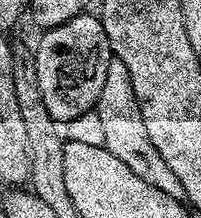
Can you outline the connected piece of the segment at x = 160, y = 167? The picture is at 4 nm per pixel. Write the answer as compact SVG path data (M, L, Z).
M112 58L109 73L105 73L105 89L101 89L97 110L103 123L105 132L103 146L107 151L113 153L117 161L129 165L129 169L133 169L133 173L137 173L141 181L149 181L149 185L161 189L161 193L182 200L184 194L181 181L177 181L173 169L165 165L161 153L157 153L153 141L149 139L149 133L145 131L145 121L141 117L141 109L137 105L137 97L133 93L131 78L120 59Z

